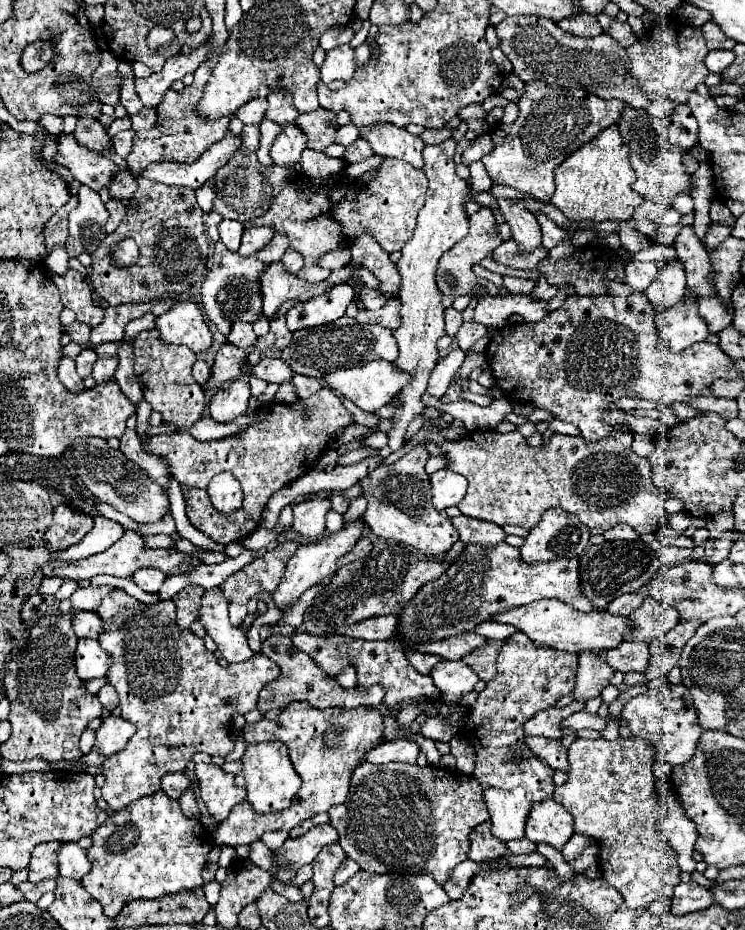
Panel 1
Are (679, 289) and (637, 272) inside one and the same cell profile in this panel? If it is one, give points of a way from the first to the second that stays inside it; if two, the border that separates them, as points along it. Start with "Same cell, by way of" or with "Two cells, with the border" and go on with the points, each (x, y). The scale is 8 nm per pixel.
Two cells, with the border (645, 293), (646, 289), (652, 284), (652, 281), (654, 281), (654, 279), (658, 277), (658, 275), (660, 274), (664, 262)

